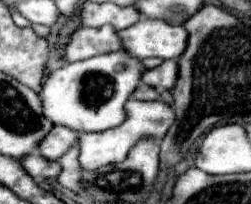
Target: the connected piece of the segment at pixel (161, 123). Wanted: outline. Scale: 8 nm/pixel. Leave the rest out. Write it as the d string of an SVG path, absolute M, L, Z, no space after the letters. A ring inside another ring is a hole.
M130 99L126 103L126 121L110 131L100 131L100 133L82 133L80 135L80 169L82 171L94 171L98 167L110 165L110 163L120 163L122 159L126 159L128 151L134 147L134 143L140 137L152 135L156 139L162 139L162 135L166 135L166 131L170 129L170 125L174 123L176 115L174 109L162 101L150 101L150 103L142 103L136 99Z

